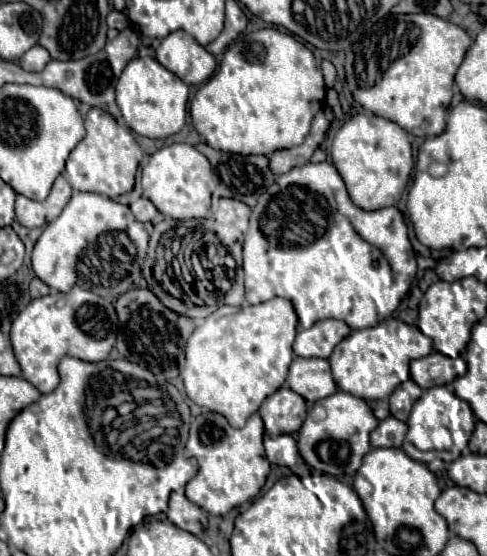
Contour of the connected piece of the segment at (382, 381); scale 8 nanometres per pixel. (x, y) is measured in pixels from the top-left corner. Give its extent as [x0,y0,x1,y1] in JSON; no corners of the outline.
[329,319,433,401]

